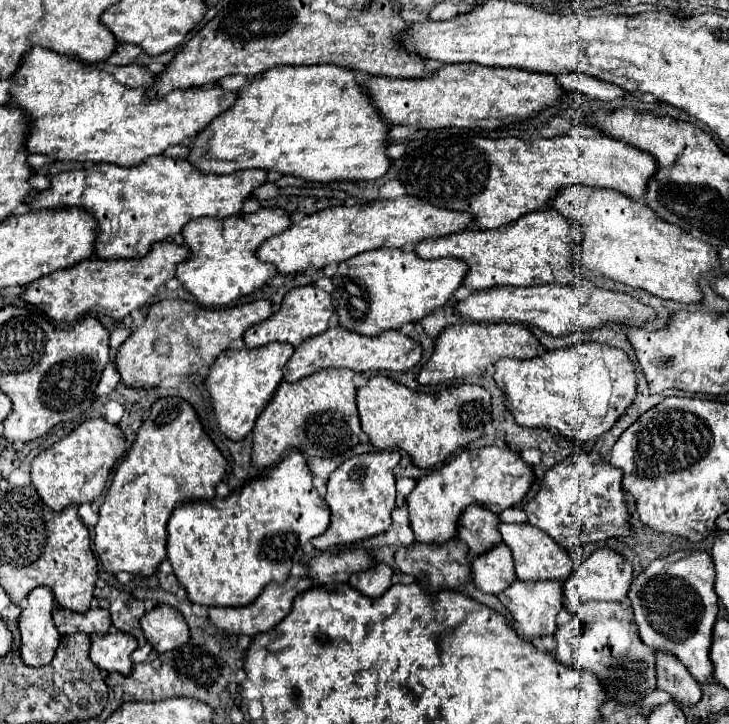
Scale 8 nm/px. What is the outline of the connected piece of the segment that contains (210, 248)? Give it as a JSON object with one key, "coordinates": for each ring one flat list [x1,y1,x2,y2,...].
{"coordinates":[[279,207,227,219,193,219,183,227,185,247,191,249,191,257,177,267,177,279,201,305,229,305,243,295,251,295,279,273,277,267,257,259,259,245,289,227,291,215]]}

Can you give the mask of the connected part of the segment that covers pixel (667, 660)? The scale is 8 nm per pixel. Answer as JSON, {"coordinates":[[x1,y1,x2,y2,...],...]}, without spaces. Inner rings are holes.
{"coordinates":[[657,651,657,687,667,691,679,705,697,705,701,699,699,683,671,653]]}

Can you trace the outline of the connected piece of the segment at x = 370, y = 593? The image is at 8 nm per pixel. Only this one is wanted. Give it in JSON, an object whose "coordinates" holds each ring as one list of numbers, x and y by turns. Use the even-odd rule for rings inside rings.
{"coordinates":[[375,563,367,571,355,573,349,579,349,585,367,597,381,597,391,587,391,577,393,577,393,569,389,565]]}

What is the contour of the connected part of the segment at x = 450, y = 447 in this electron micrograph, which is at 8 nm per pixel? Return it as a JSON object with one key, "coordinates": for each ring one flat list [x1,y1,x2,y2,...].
{"coordinates":[[373,375,367,385,357,391,357,407,361,427,377,449,403,449,413,465,421,469,445,461,459,447,479,439,491,421,491,393,467,383,429,395,411,391,385,375]]}

